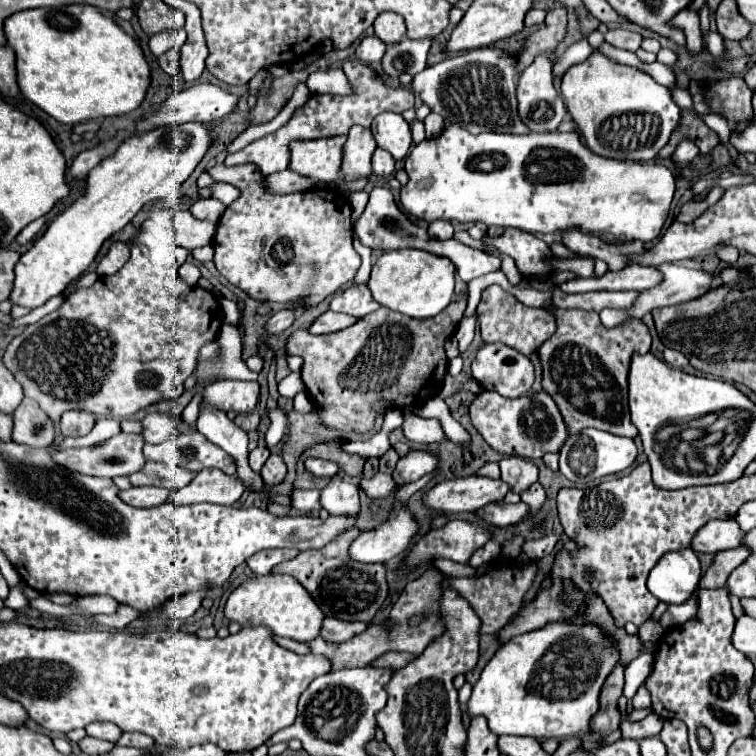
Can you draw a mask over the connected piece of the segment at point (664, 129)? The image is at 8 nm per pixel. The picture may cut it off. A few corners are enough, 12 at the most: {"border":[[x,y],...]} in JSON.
{"border":[[599,51],[561,79],[597,155],[653,161],[681,109],[651,75]]}

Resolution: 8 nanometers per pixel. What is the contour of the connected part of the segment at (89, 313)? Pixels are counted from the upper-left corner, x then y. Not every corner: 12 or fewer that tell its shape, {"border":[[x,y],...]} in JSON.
{"border":[[133,245],[9,343],[55,423],[183,395],[221,307]]}

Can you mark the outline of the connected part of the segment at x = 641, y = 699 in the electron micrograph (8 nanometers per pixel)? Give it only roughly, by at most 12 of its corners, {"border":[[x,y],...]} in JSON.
{"border":[[645,683],[633,697],[635,709],[651,707],[649,695]]}

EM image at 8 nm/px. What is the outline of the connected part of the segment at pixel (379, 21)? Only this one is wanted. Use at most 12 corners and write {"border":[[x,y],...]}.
{"border":[[397,13],[375,19],[375,35],[387,45],[405,39],[405,21]]}

